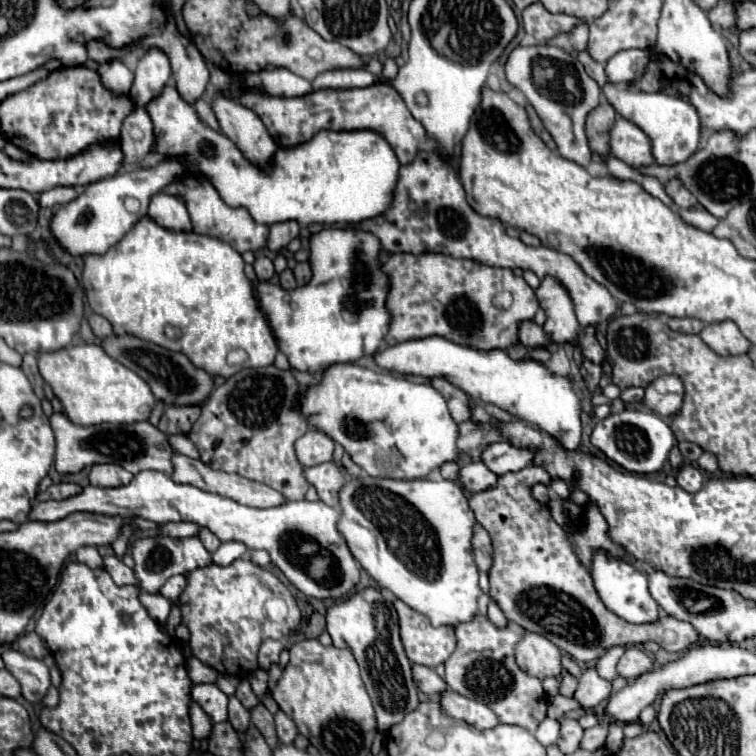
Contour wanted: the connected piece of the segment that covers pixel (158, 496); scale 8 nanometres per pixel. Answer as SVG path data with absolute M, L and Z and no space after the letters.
M138 473L130 485L126 487L92 487L86 485L78 495L68 497L64 501L44 501L34 505L30 511L30 519L34 521L58 521L64 519L70 513L76 511L88 511L88 513L98 513L98 515L108 515L108 517L142 517L154 523L168 523L168 521L190 521L200 527L208 527L220 541L242 541L248 549L264 549L268 551L270 559L276 563L276 567L290 579L290 583L306 593L308 597L316 599L328 599L328 597L342 597L346 595L358 581L360 581L360 567L354 555L350 553L344 537L336 529L336 523L340 519L340 513L334 507L328 507L322 501L288 501L286 505L270 507L270 509L256 509L256 507L246 507L236 501L230 501L228 497L222 497L218 493L206 493L200 491L192 485L178 485L170 479L166 473Z

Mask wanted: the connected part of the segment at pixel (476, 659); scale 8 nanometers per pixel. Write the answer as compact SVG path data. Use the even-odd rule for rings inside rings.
M476 615L474 621L458 625L458 645L446 661L444 681L452 691L488 705L502 723L520 725L534 733L540 721L546 719L548 701L540 679L526 675L514 661L514 645L522 639L522 633L526 631L514 623L508 623L506 629L496 629L488 617L482 615Z

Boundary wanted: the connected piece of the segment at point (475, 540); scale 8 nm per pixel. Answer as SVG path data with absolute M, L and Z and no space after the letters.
M474 525L474 535L472 535L472 551L474 551L474 561L480 571L488 573L492 565L492 541L486 529L482 525Z

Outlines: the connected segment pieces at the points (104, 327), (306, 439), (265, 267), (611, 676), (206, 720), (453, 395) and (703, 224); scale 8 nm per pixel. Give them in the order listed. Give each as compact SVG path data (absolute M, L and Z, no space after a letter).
M90 313L88 321L90 321L90 327L92 327L92 331L94 331L96 337L110 337L112 335L112 325L102 315Z
M310 429L310 433L302 435L296 441L296 453L304 467L314 467L314 465L332 461L334 441L326 433L318 429Z
M258 257L254 263L254 271L258 281L270 281L274 277L274 265L268 257Z
M616 645L616 647L610 647L602 657L598 657L598 661L596 661L596 671L598 671L600 677L604 677L606 681L614 681L614 679L618 677L618 673L616 673L616 663L618 663L618 659L622 657L624 649L626 649L626 647Z
M198 703L190 705L190 719L192 719L192 733L196 739L206 739L212 731L212 719L202 711Z
M432 379L430 385L436 387L436 391L442 393L442 397L446 397L450 415L454 417L456 423L462 423L462 421L468 421L468 419L470 419L472 399L470 399L466 393L462 393L462 389L454 387L454 385L448 383L446 379Z
M690 207L690 209L678 209L678 215L692 227L710 233L714 229L714 225L718 223L718 219L714 215L710 215L704 207Z

